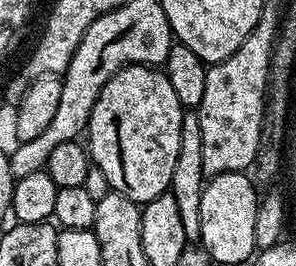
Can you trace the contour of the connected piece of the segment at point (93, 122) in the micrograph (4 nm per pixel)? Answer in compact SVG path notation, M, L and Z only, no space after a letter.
M127 66L99 89L97 104L93 104L93 112L87 121L85 146L93 166L104 173L114 193L129 196L129 200L140 204L168 193L173 180L173 168L177 165L177 152L181 148L184 109L166 73L153 66Z

